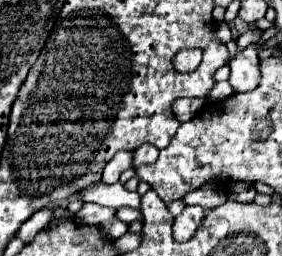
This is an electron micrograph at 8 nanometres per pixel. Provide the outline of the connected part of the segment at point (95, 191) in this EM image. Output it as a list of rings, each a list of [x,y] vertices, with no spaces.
[[[96,182],[80,192],[82,202],[94,202],[100,206],[110,206],[110,208],[120,208],[120,206],[130,206],[130,208],[140,208],[140,195],[138,192],[128,192],[120,182],[116,184],[104,184]]]

